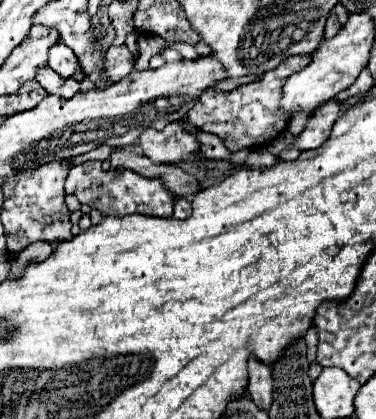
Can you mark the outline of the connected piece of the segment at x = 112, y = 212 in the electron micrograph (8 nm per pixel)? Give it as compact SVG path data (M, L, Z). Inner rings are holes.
M84 162L74 166L66 178L66 192L74 194L82 204L96 208L102 216L128 216L128 214L146 214L158 218L170 218L174 206L174 194L162 184L160 178L144 178L132 170L102 170L100 162Z

